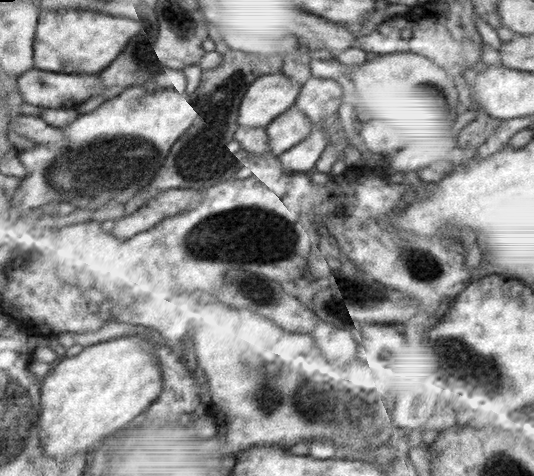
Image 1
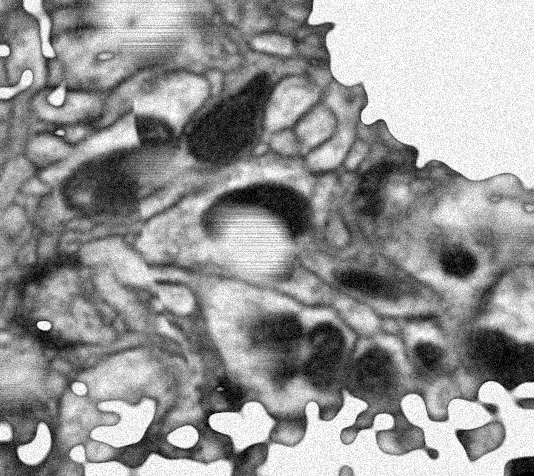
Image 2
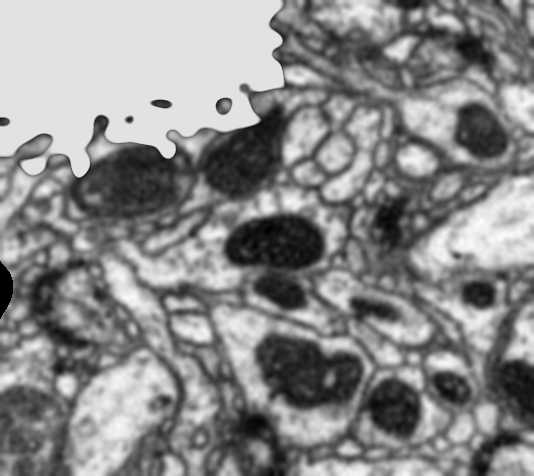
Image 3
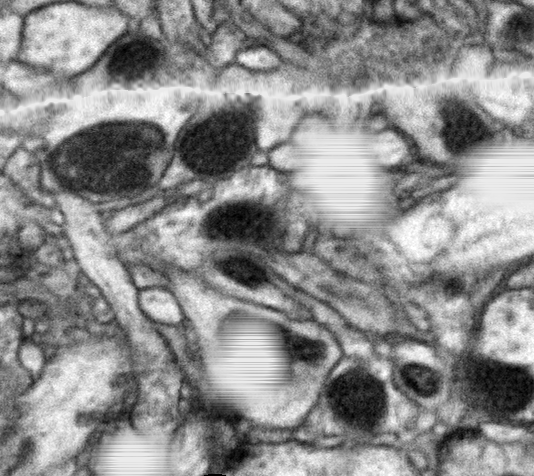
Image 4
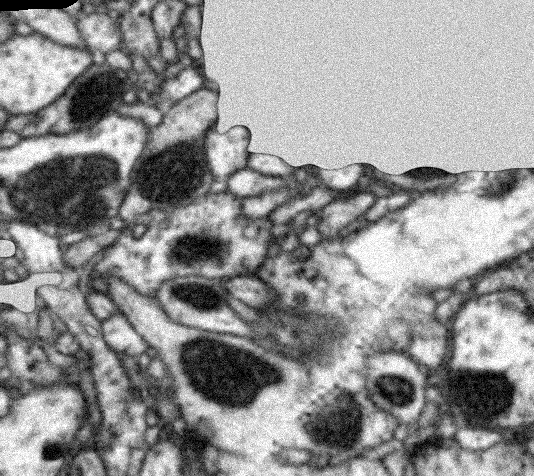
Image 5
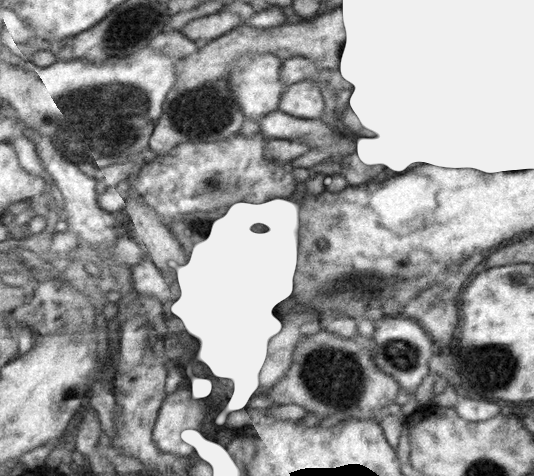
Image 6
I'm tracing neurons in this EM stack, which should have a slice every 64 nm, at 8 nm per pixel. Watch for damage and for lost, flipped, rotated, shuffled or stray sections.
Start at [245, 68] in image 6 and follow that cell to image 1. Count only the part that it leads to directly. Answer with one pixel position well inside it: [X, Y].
[274, 94]

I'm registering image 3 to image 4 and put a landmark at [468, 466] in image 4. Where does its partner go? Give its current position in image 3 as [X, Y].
[507, 473]

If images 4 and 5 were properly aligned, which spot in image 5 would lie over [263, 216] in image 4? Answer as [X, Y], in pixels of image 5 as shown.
[221, 243]

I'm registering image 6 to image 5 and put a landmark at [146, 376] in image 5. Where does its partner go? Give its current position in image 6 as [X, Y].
[171, 326]

